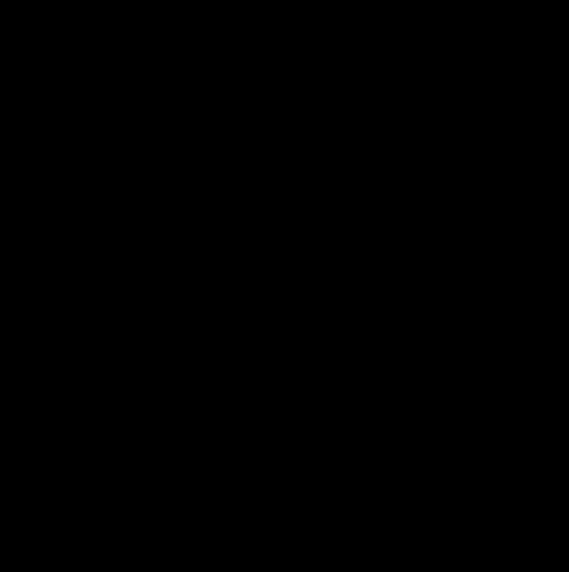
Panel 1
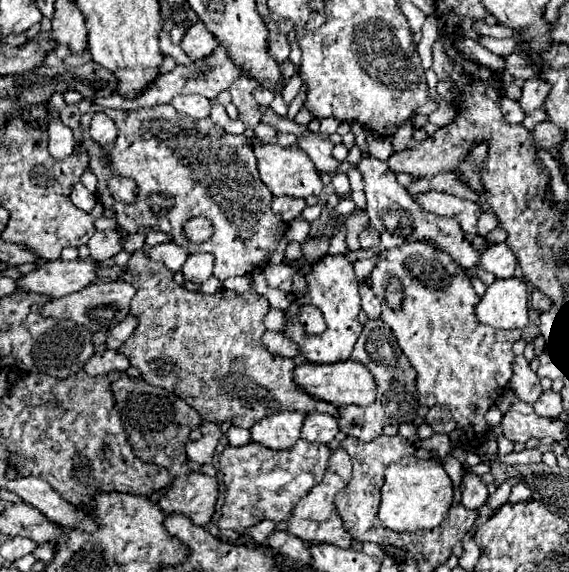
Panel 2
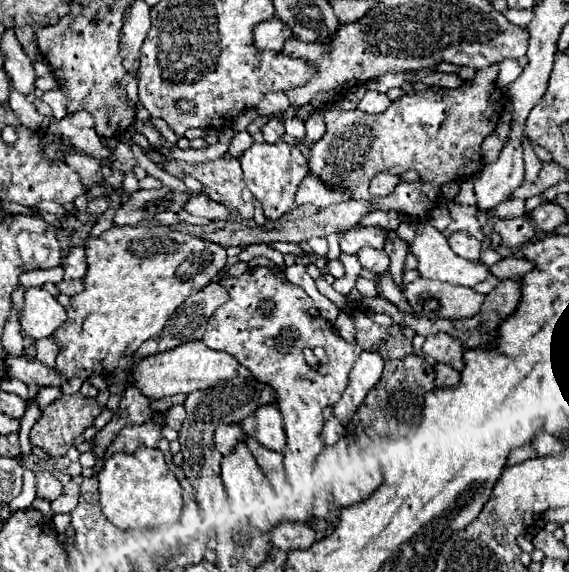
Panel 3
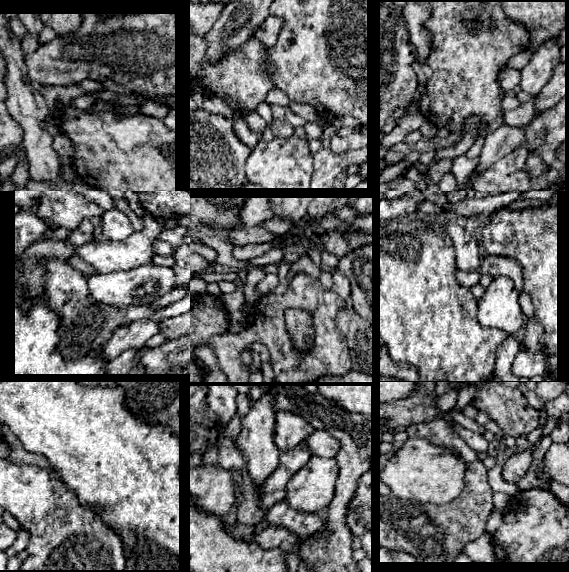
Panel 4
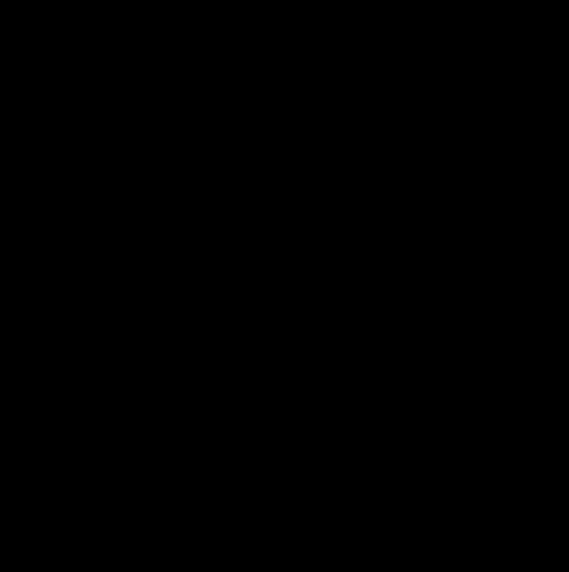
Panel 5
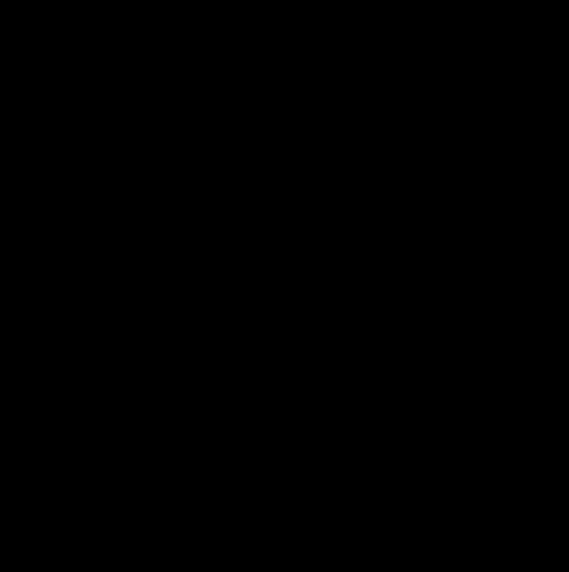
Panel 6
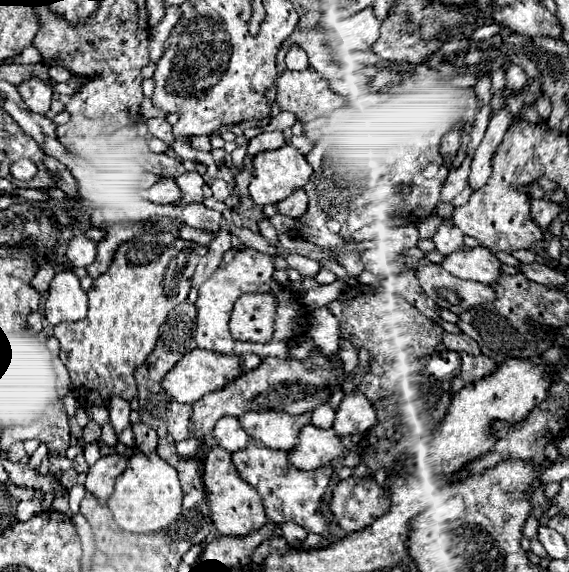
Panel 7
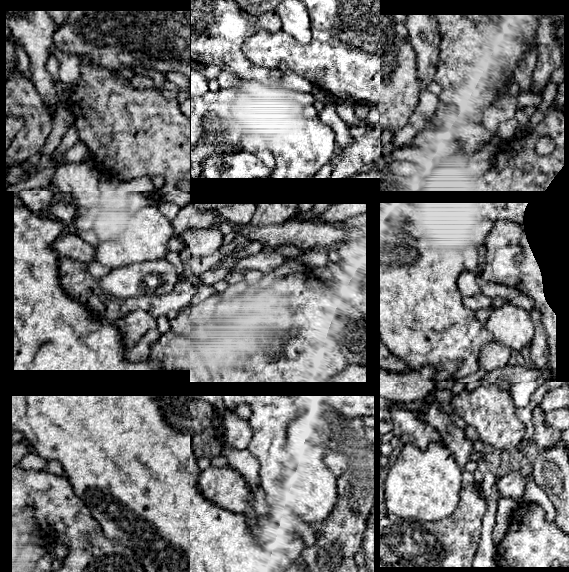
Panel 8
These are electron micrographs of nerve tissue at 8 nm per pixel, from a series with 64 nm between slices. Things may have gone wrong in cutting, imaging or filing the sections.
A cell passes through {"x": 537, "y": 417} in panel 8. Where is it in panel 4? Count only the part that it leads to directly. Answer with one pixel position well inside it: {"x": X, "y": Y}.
{"x": 561, "y": 434}

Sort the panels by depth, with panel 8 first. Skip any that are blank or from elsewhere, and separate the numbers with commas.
8, 3, 4, 7, 2

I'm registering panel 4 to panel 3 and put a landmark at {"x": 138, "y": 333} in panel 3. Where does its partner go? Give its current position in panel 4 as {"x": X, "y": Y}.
{"x": 410, "y": 348}

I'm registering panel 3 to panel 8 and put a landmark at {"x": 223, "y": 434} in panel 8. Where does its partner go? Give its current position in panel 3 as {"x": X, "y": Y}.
{"x": 345, "y": 433}

